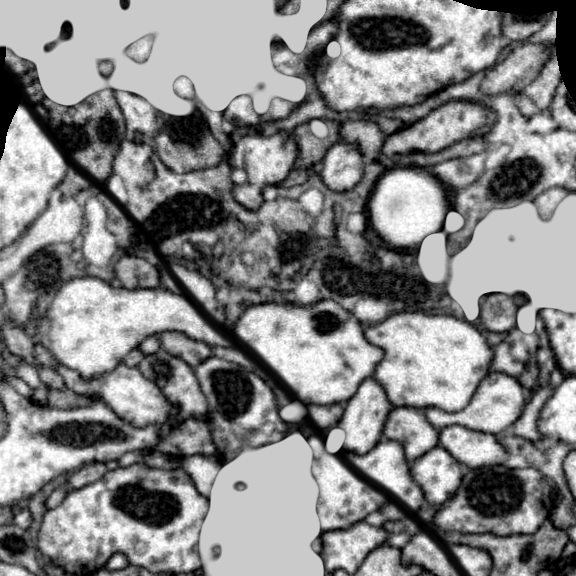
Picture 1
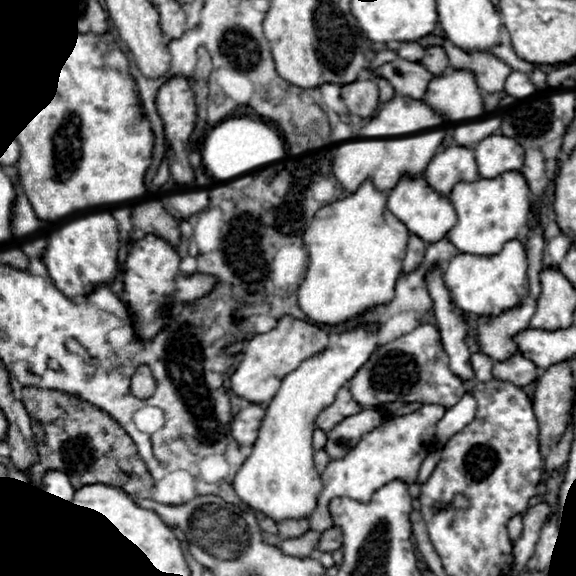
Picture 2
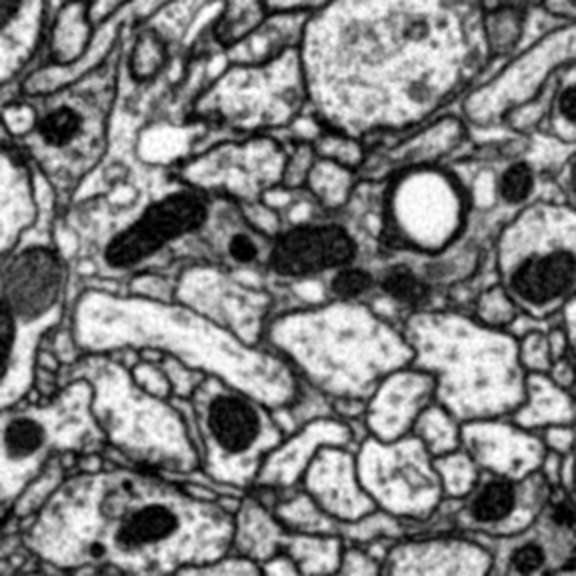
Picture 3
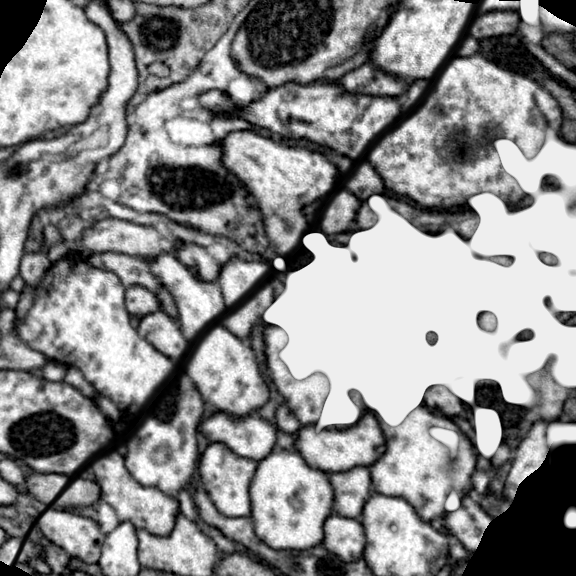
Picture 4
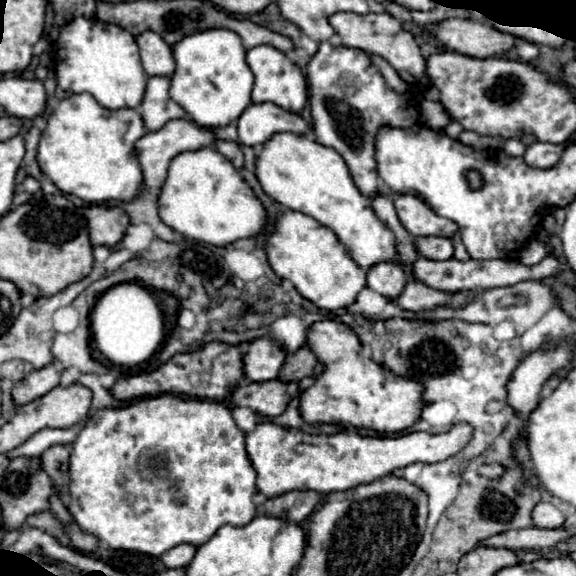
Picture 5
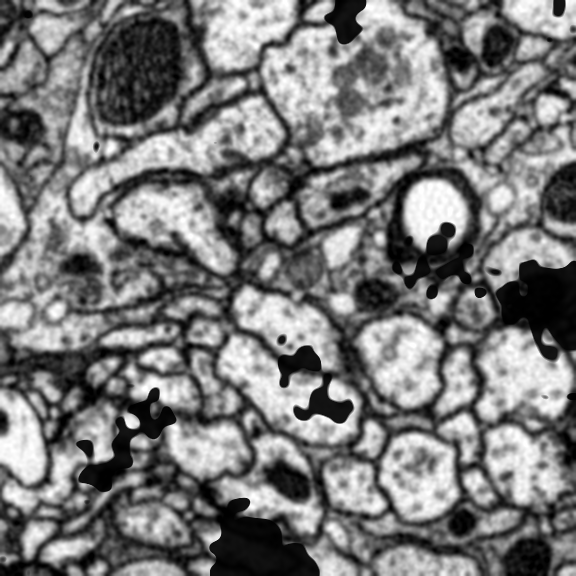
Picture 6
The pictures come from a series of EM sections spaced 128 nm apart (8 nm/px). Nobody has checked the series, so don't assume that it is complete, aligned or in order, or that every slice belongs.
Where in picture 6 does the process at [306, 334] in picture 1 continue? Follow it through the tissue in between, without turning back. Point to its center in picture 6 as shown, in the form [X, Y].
[401, 353]

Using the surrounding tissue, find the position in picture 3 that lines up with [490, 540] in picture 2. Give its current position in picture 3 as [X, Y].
[86, 546]

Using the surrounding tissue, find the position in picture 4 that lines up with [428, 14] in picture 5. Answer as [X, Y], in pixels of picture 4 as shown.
[74, 509]

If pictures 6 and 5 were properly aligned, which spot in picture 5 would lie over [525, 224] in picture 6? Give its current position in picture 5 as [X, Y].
[43, 293]

